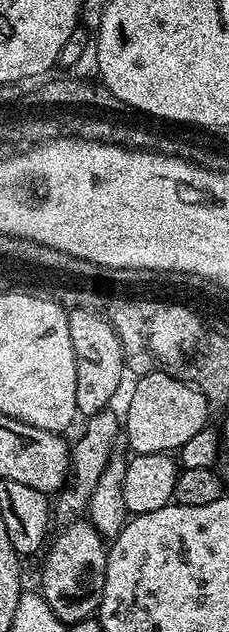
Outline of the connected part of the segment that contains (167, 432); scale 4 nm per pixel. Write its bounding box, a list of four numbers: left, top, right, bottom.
[123,373,211,454]

